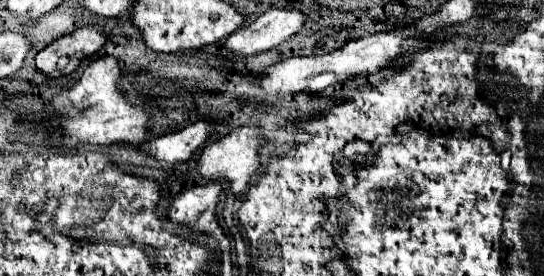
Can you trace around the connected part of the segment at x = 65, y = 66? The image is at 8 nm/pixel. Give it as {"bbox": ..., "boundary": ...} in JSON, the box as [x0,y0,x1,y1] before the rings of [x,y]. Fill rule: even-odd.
{"bbox":[36,27,106,77],"boundary":[[[82,27],[36,55],[36,69],[48,77],[70,75],[80,63],[106,43],[106,35],[94,27]]]}

